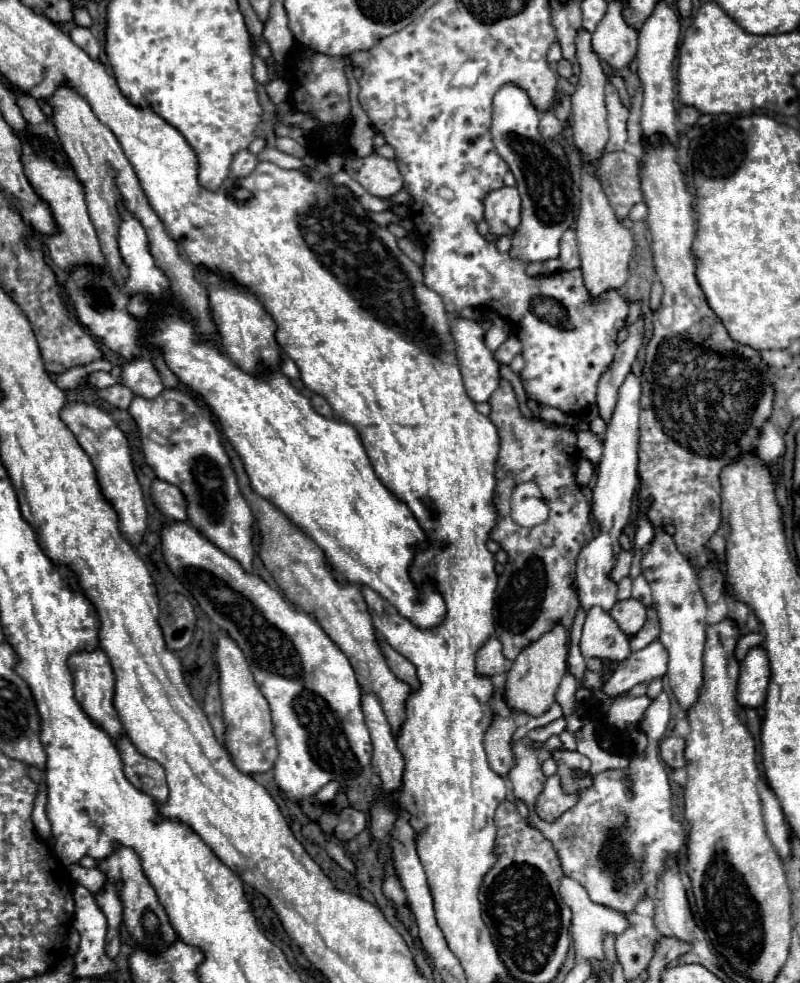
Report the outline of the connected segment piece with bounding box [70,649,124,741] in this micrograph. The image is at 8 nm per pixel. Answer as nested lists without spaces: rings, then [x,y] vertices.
[[[96,649],[92,653],[76,653],[70,657],[70,667],[74,673],[74,691],[76,691],[76,701],[80,703],[80,707],[84,709],[84,713],[104,731],[108,731],[108,735],[112,737],[112,741],[120,739],[120,735],[124,733],[120,719],[116,715],[116,709],[112,705],[112,697],[114,697],[114,673],[112,667],[108,663],[108,657],[104,655],[102,649]]]

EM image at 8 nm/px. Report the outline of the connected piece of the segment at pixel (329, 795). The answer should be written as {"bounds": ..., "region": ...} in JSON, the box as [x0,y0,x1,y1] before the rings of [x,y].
{"bounds":[314,781,340,805],"region":[[[332,781],[332,783],[324,785],[324,787],[314,795],[314,799],[316,799],[316,801],[320,801],[322,805],[324,805],[324,803],[326,803],[326,805],[330,805],[338,791],[340,791],[340,783],[338,783],[338,781]]]}

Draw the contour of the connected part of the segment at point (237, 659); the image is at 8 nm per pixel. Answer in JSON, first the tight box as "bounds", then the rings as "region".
{"bounds":[216,631,278,775],"region":[[[222,631],[216,645],[216,663],[218,663],[218,673],[220,673],[218,681],[220,681],[220,699],[222,699],[222,717],[226,723],[224,745],[234,765],[240,771],[246,771],[250,775],[266,773],[274,767],[274,761],[278,757],[270,707],[254,681],[254,675],[244,659],[242,649],[234,643],[234,639],[230,639]]]}

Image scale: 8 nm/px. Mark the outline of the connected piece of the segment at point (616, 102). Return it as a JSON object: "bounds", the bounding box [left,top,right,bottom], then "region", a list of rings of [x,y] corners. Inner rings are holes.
{"bounds":[604,83,630,151],"region":[[[612,83],[606,85],[606,109],[608,109],[608,127],[610,127],[610,141],[606,143],[604,151],[622,151],[628,139],[626,133],[626,121],[630,109],[620,101],[618,91],[614,89]]]}

